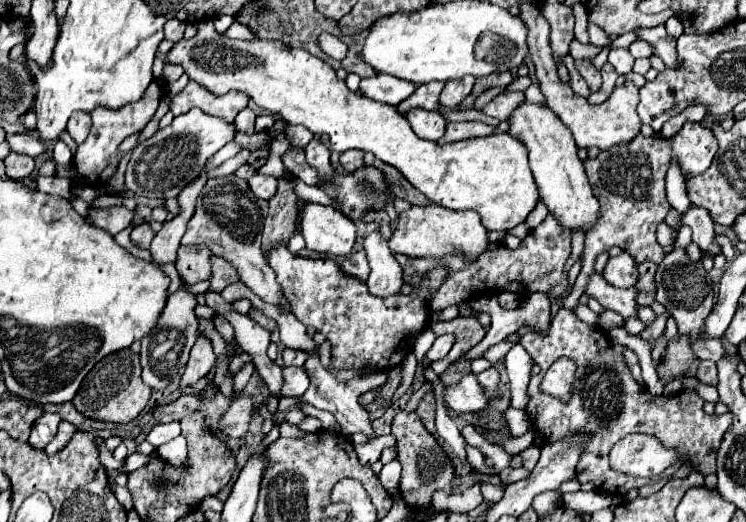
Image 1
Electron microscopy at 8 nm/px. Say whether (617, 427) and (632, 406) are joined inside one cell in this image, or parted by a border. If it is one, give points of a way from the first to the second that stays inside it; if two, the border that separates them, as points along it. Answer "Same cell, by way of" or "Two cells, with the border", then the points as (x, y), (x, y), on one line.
Same cell, by way of (627, 417)

